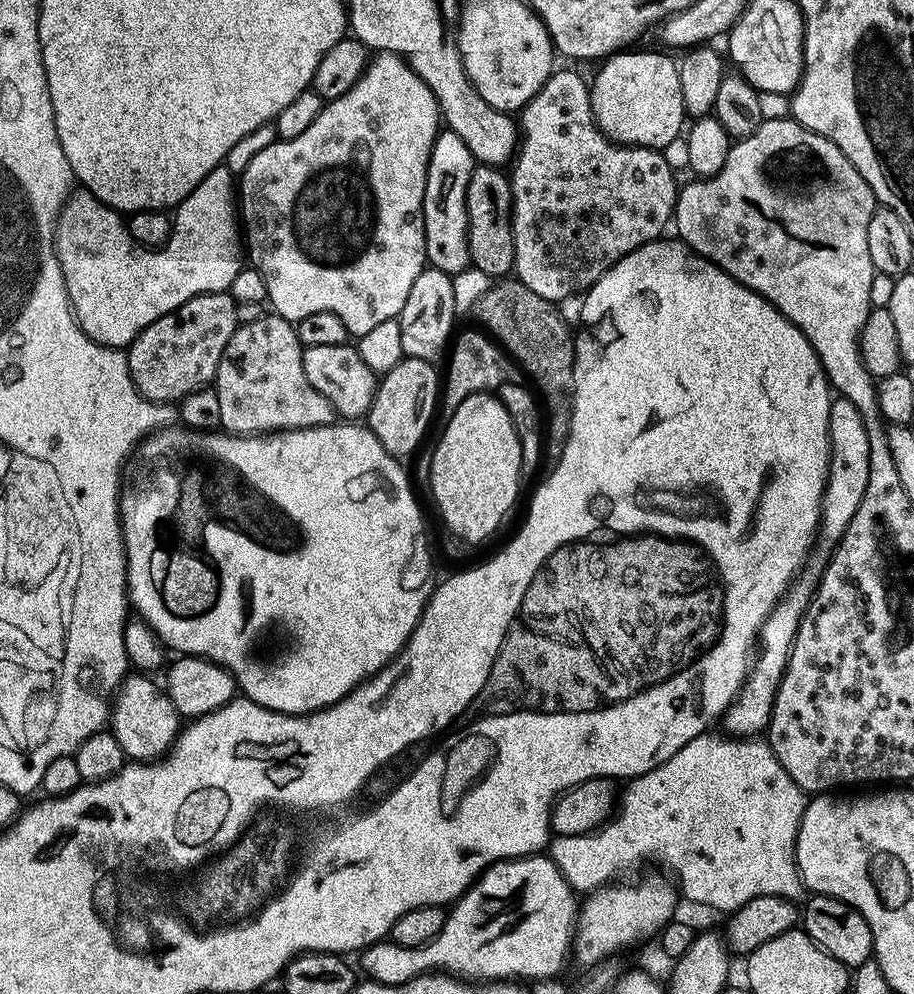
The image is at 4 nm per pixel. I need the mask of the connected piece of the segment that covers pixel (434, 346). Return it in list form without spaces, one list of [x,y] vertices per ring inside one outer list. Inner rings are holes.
[[[425,267],[424,272],[414,278],[414,286],[410,286],[410,294],[406,294],[406,306],[402,306],[398,319],[404,355],[435,361],[436,355],[449,347],[452,323],[458,319],[452,276],[434,267]]]

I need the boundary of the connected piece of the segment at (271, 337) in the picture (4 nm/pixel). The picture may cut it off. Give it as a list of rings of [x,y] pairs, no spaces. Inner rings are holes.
[[[265,314],[254,322],[239,325],[226,342],[222,362],[218,362],[214,387],[220,411],[219,427],[223,431],[242,436],[283,432],[290,428],[317,428],[333,423],[334,413],[330,402],[310,386],[306,370],[302,370],[302,354],[305,345],[301,344],[296,333],[296,324],[275,314]]]

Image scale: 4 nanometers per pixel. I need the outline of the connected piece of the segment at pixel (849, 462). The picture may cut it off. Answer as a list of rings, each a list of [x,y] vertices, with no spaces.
[[[833,399],[828,437],[832,443],[832,458],[828,470],[828,485],[824,488],[824,499],[820,501],[820,526],[814,547],[802,571],[768,615],[766,627],[758,637],[758,655],[751,665],[748,679],[744,681],[739,694],[722,717],[723,731],[736,738],[752,738],[767,729],[776,691],[788,665],[788,655],[800,620],[808,609],[808,603],[812,601],[820,576],[832,551],[836,549],[836,543],[840,541],[842,534],[846,534],[846,526],[850,526],[850,518],[854,518],[854,510],[858,510],[858,502],[862,502],[862,494],[866,494],[866,474],[870,470],[868,431],[864,419],[860,417],[860,411],[849,400]]]

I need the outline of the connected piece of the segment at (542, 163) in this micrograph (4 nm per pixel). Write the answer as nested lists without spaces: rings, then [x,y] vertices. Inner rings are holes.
[[[553,71],[547,82],[530,98],[530,102],[525,104],[518,113],[518,147],[516,155],[511,161],[510,179],[512,181],[512,233],[514,234],[514,269],[515,279],[520,280],[538,298],[546,298],[553,302],[568,300],[572,295],[583,294],[592,285],[602,278],[612,267],[626,254],[638,250],[644,244],[651,244],[652,241],[661,239],[665,235],[664,227],[669,227],[676,210],[676,198],[678,195],[678,183],[676,184],[677,173],[667,164],[663,151],[655,148],[634,148],[622,144],[615,144],[609,140],[603,132],[596,126],[596,119],[592,113],[592,103],[588,93],[590,84],[587,79],[583,80],[576,72]]]

